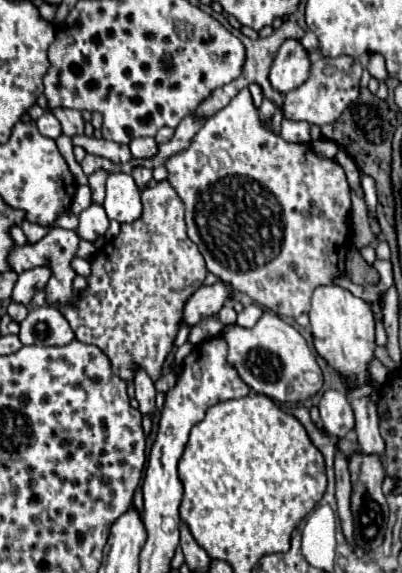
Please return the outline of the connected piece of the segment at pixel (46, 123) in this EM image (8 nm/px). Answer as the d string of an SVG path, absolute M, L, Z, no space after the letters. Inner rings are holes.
M44 111L44 115L36 121L36 125L38 125L40 133L50 139L58 139L62 135L62 125L58 123L58 119L50 111Z

